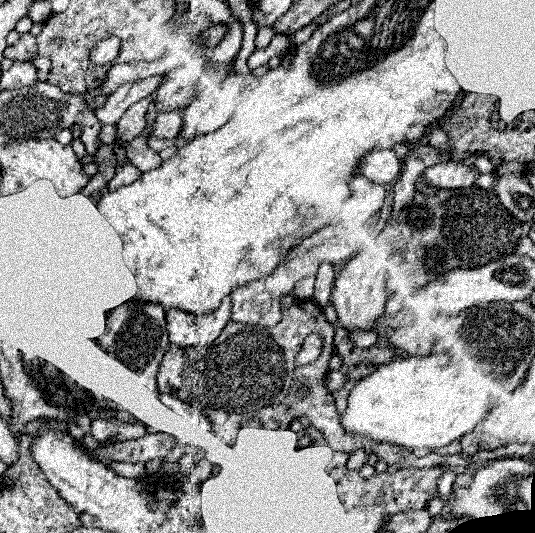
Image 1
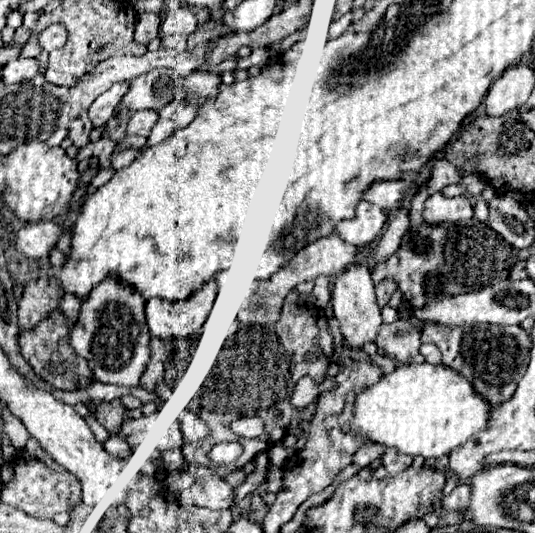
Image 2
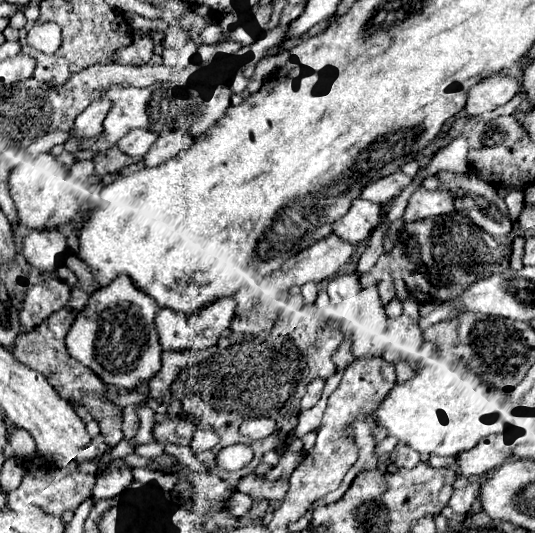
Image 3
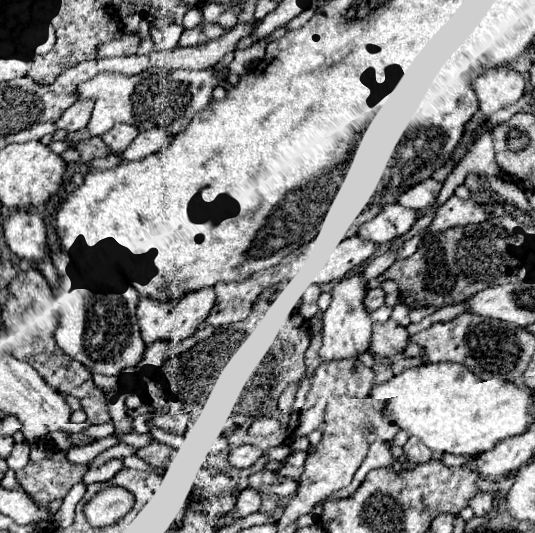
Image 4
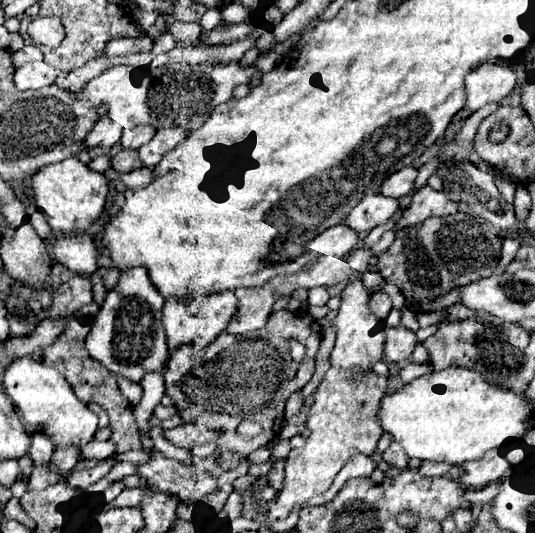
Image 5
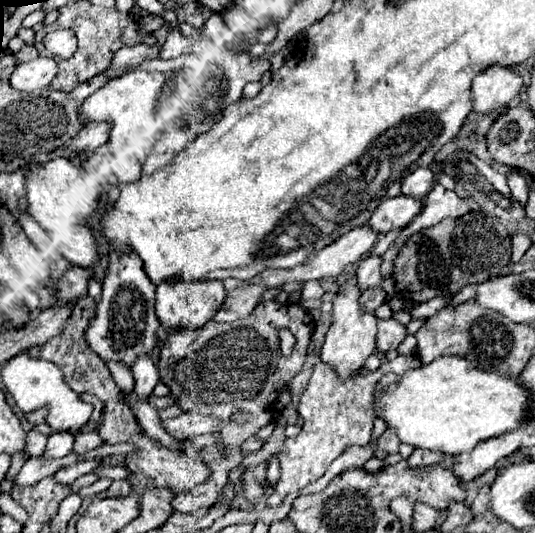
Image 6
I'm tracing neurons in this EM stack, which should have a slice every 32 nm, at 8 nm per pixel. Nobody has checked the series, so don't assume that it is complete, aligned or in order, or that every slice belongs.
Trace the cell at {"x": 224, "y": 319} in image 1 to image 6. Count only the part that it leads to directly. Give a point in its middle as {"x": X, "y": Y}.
{"x": 181, "y": 305}

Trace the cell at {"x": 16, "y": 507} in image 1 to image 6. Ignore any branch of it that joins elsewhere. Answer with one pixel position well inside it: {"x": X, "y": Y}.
{"x": 42, "y": 501}

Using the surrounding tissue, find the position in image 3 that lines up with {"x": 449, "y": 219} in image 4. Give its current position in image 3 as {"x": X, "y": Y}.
{"x": 418, "y": 212}

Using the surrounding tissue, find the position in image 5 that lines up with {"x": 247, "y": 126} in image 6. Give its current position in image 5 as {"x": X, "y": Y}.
{"x": 237, "y": 126}

